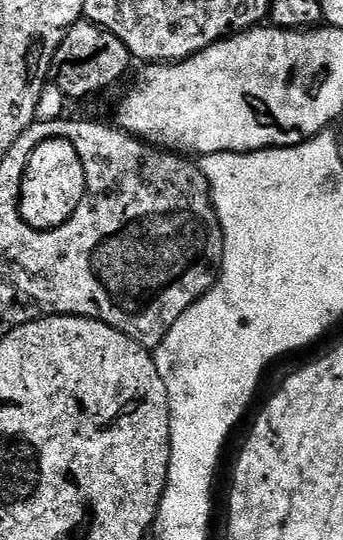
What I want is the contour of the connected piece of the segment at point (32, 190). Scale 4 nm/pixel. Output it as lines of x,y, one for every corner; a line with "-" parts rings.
64,138
43,141
35,146
20,179
19,214
31,228
51,231
72,218
87,191
89,180
76,148

